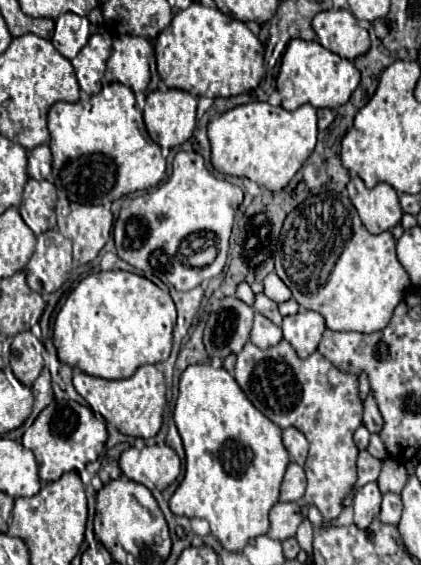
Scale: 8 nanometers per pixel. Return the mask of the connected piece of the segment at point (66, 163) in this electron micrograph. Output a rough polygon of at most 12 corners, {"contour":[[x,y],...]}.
{"contour":[[134,92],[48,112],[52,178],[104,204],[166,176]]}

